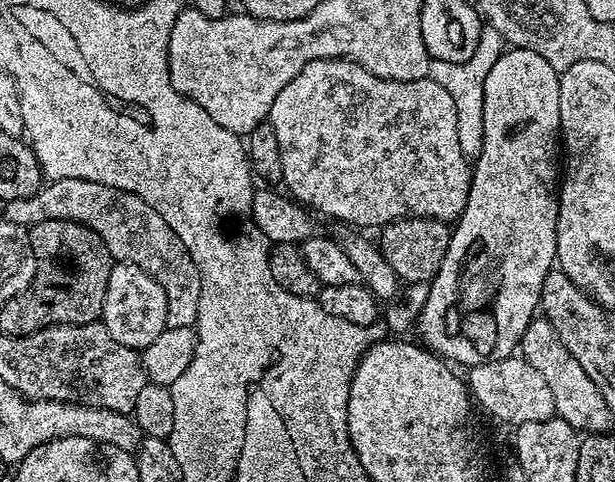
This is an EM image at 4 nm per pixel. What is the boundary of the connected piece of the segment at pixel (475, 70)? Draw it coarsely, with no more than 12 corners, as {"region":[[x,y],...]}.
{"region":[[490,24],[464,63],[432,61],[429,75],[457,107],[468,159],[485,144],[485,78],[503,55]]}

